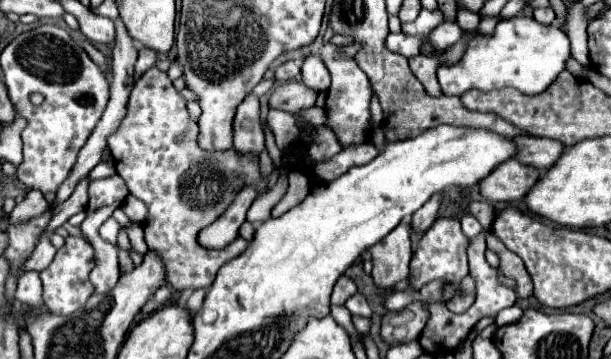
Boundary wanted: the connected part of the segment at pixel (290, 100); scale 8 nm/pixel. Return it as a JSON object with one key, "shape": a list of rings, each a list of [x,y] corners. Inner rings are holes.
{"shape":[[[286,82],[282,86],[276,86],[270,94],[270,108],[278,108],[290,114],[298,114],[304,108],[312,108],[316,102],[316,92],[312,92],[310,88],[304,88],[302,82]]]}

